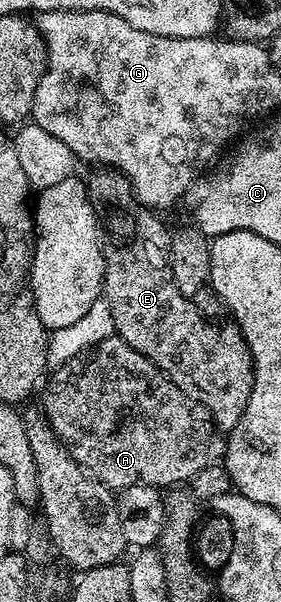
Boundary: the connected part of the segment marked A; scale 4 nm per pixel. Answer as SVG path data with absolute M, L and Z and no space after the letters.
M113 336L102 340L83 356L74 358L66 365L53 369L51 373L52 379L49 380L48 387L44 390L44 403L42 403L46 417L56 429L56 435L60 437L61 442L68 447L68 451L74 456L74 460L78 460L78 464L82 464L84 469L90 471L99 482L106 484L109 490L119 492L138 484L157 488L176 488L187 483L198 472L202 472L202 468L219 463L223 459L225 439L218 436L217 431L207 421L204 423L195 414L197 411L194 409L193 403L173 384L172 379L163 370L159 370L145 354L130 348L130 344L123 342L120 337Z

